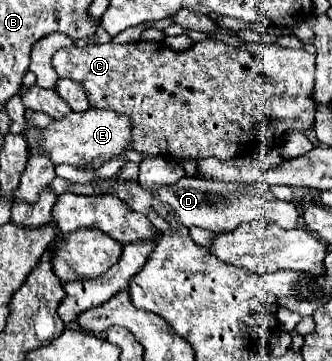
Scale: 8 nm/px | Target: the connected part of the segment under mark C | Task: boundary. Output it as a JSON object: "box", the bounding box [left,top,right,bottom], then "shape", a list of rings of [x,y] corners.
{"box":[53,41,315,161],"shape":[[[137,41],[137,43],[125,43],[125,45],[115,45],[115,43],[105,43],[105,45],[87,45],[87,47],[63,47],[53,55],[53,67],[59,77],[67,77],[79,85],[83,85],[89,105],[93,109],[111,109],[115,113],[127,115],[133,127],[131,135],[131,149],[141,153],[143,157],[169,157],[175,161],[183,159],[205,159],[205,157],[217,157],[221,161],[233,159],[233,157],[243,157],[243,155],[257,155],[257,153],[267,153],[285,141],[287,133],[291,131],[309,131],[315,125],[315,105],[309,101],[309,89],[313,87],[313,73],[315,73],[315,55],[305,51],[305,49],[291,49],[291,47],[281,47],[275,43],[241,43],[241,47],[225,45],[223,41],[199,41],[191,45],[185,51],[173,51],[167,47],[163,41]]]}

